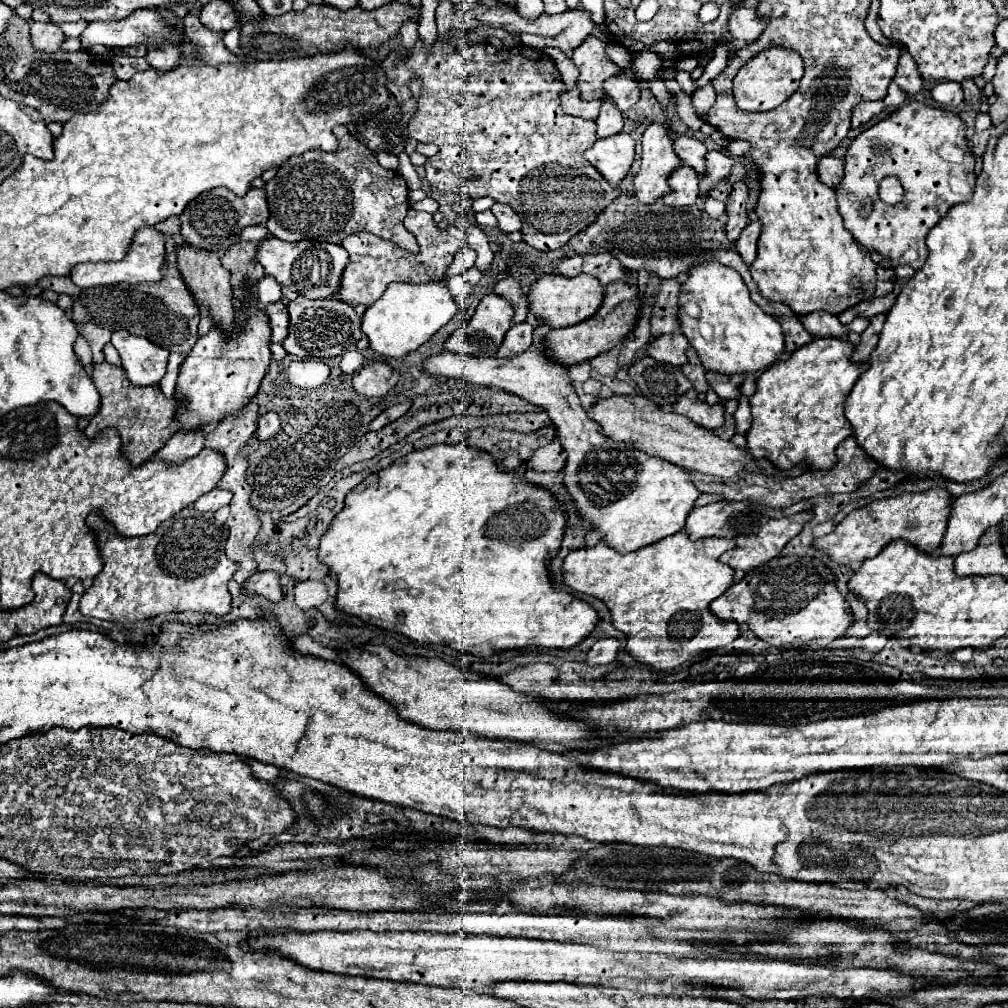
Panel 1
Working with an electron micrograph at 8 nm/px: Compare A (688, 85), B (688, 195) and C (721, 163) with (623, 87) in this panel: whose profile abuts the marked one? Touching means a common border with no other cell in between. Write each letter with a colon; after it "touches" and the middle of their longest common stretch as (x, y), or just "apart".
A: apart
B: apart
C: apart

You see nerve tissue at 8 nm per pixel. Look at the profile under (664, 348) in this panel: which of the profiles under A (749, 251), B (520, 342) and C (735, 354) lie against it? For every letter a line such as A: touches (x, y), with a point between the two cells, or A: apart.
A: apart
B: apart
C: touches (686, 338)

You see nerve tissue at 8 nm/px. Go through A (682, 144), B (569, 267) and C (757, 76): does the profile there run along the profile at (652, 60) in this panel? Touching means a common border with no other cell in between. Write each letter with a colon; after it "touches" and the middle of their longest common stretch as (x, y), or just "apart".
A: apart
B: apart
C: apart

